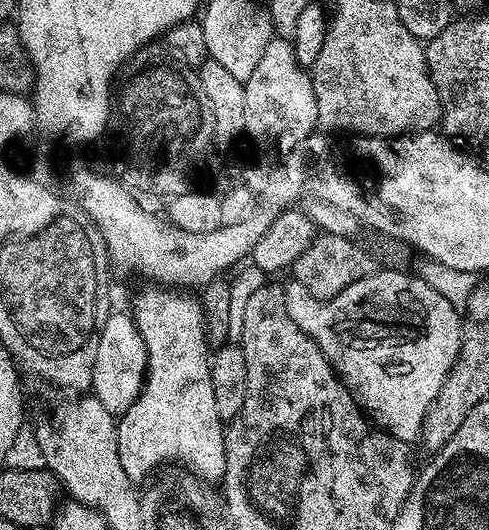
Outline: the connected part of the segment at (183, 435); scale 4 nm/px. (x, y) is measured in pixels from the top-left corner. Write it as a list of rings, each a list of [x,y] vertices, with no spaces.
[[[163,284],[147,285],[151,286],[137,291],[129,307],[129,313],[137,324],[137,332],[141,332],[141,340],[145,340],[147,377],[143,379],[143,390],[139,393],[139,399],[117,422],[121,468],[125,468],[125,476],[139,480],[158,471],[161,464],[178,464],[204,482],[218,483],[226,468],[225,424],[217,416],[217,400],[213,400],[211,359],[203,306],[198,297],[190,298],[187,295],[190,293],[180,292]]]

